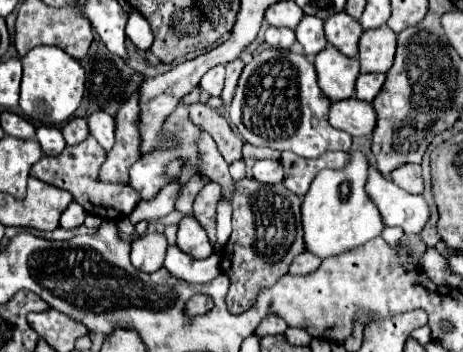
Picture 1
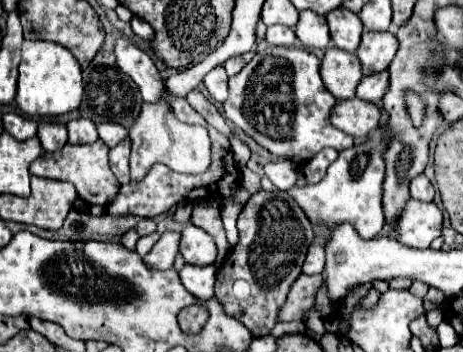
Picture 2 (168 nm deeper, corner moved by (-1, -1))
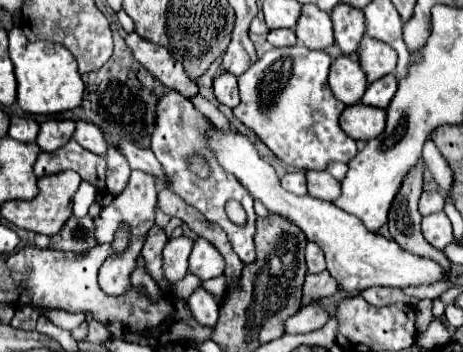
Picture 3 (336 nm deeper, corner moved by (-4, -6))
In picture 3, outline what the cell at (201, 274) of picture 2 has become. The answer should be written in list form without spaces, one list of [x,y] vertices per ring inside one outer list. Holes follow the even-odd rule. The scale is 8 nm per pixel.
[[[202,284],[188,298],[188,306],[190,306],[194,318],[200,324],[210,326],[210,328],[216,324],[216,320],[218,320],[218,302]]]

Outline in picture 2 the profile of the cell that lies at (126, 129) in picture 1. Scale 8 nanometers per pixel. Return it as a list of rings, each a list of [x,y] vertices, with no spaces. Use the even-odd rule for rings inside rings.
[[[123,141],[109,151],[111,171],[115,173],[115,177],[121,185],[129,183],[129,149],[131,149],[131,143]]]

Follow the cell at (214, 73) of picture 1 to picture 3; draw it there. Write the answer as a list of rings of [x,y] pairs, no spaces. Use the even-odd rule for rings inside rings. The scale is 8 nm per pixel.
[[[222,72],[218,78],[214,78],[214,96],[220,104],[234,108],[240,102],[236,76],[230,74],[230,72]]]

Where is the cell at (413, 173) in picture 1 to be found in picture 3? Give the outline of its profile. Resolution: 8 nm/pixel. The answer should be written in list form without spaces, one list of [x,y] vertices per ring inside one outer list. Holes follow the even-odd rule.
[[[422,192],[420,196],[420,214],[428,216],[434,212],[440,212],[444,208],[444,198],[438,192]]]

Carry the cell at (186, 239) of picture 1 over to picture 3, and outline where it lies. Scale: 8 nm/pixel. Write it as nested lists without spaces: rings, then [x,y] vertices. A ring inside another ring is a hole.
[[[198,238],[190,254],[190,272],[196,274],[202,282],[220,276],[224,272],[222,254],[208,240]]]

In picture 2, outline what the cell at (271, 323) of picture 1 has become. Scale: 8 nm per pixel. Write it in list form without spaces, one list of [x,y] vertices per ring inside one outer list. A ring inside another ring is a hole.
[[[299,275],[299,279],[291,285],[283,311],[279,311],[279,321],[301,321],[303,313],[315,303],[315,295],[323,281],[323,275]]]

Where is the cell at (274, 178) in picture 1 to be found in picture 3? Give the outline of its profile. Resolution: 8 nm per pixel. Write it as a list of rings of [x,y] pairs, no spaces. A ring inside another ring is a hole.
[[[288,172],[288,174],[284,174],[284,176],[280,178],[280,184],[282,184],[282,188],[286,188],[286,190],[292,192],[292,194],[298,194],[298,196],[308,194],[304,172]]]

